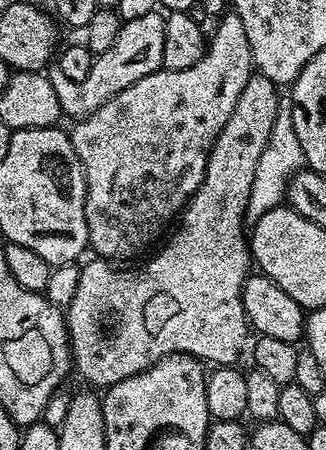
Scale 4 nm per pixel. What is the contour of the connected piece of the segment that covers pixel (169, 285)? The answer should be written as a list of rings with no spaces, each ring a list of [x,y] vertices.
[[[253,73],[248,78],[246,89],[242,89],[242,93],[238,93],[238,105],[234,105],[234,113],[230,113],[230,121],[226,121],[222,133],[218,133],[218,137],[214,141],[212,152],[206,165],[206,177],[202,177],[202,185],[198,185],[198,189],[192,194],[192,199],[188,206],[184,208],[179,216],[178,224],[180,223],[180,228],[176,232],[173,230],[167,236],[167,239],[169,238],[168,244],[145,267],[132,267],[129,271],[115,271],[112,268],[115,266],[109,260],[99,257],[92,257],[88,264],[83,264],[80,267],[78,289],[74,292],[74,301],[70,301],[70,305],[66,308],[66,322],[68,325],[70,363],[74,371],[77,371],[88,382],[85,384],[91,385],[96,389],[107,389],[114,386],[118,381],[126,381],[130,377],[142,373],[146,368],[155,365],[159,359],[165,359],[167,355],[193,355],[194,358],[208,365],[232,365],[237,362],[236,358],[243,351],[245,354],[246,348],[250,343],[250,338],[248,339],[250,328],[240,294],[244,288],[244,282],[248,280],[250,268],[253,266],[254,260],[250,250],[250,239],[246,234],[244,214],[246,213],[246,201],[250,201],[250,189],[254,185],[254,172],[258,170],[258,157],[262,157],[262,149],[266,149],[266,141],[270,141],[270,129],[274,129],[274,117],[278,117],[278,105],[282,95],[281,92],[278,93],[276,91],[279,91],[277,84],[271,83],[262,74]]]

